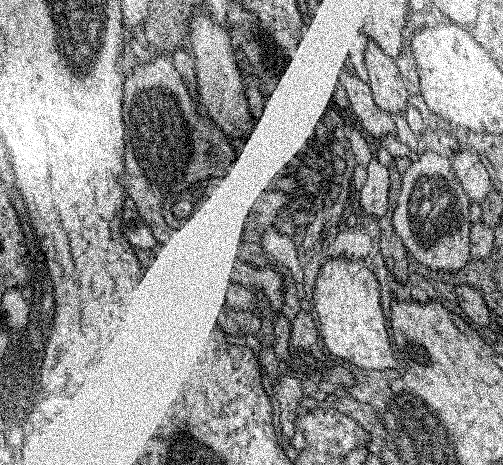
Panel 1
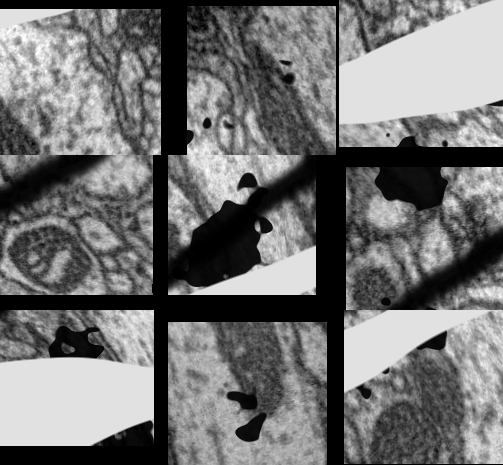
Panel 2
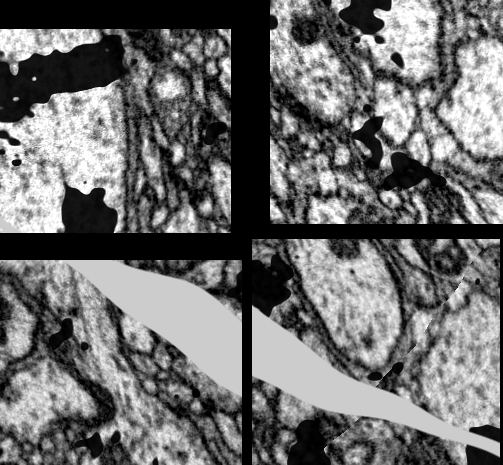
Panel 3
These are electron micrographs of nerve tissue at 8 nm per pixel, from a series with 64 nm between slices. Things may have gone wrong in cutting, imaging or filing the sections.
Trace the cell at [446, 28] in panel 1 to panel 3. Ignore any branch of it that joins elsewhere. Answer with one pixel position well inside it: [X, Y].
[488, 101]

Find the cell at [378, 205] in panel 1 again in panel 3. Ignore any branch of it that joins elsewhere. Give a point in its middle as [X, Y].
[392, 199]

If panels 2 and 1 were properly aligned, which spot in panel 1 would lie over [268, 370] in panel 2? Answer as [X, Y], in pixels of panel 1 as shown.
[87, 14]

